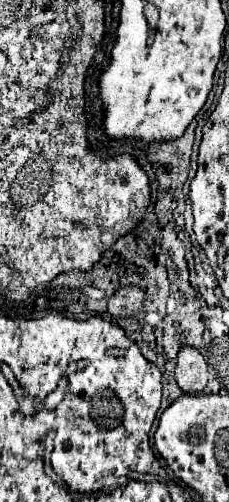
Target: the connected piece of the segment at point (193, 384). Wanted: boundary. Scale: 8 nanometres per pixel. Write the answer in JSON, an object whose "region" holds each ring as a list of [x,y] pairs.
{"region":[[[182,348],[176,364],[176,382],[186,394],[198,394],[208,384],[208,364],[196,348]]]}

